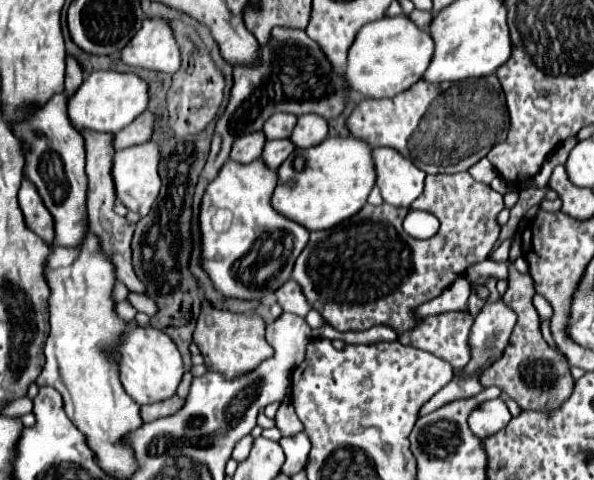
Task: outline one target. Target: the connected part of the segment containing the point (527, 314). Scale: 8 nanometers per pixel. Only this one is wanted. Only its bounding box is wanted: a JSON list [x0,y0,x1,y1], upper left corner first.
[481,264,573,410]

